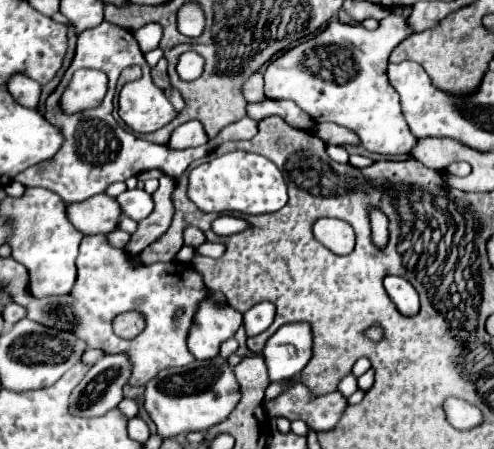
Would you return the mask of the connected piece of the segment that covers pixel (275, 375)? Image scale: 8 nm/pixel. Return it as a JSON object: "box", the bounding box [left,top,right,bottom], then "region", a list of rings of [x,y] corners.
{"box":[262,323,312,381],"region":[[[288,323],[280,327],[262,351],[270,381],[284,381],[300,375],[312,355],[312,335],[308,323]]]}

